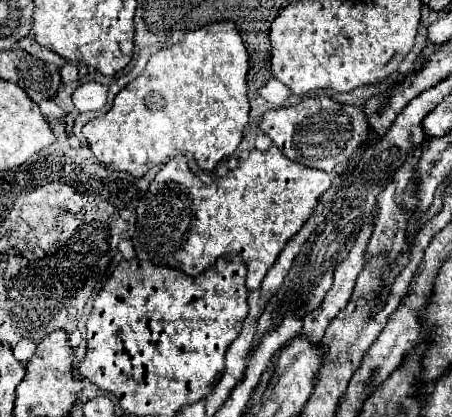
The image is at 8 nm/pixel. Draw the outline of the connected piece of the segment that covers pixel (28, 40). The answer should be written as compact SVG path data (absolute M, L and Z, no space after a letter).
M28 34L26 38L22 38L22 40L18 42L18 46L20 46L22 50L26 50L28 54L32 54L32 56L36 56L36 58L44 60L44 62L52 62L52 64L56 64L58 68L62 68L62 66L66 64L66 60L64 60L64 58L60 58L58 54L54 54L54 52L50 52L50 50L46 50L46 48L42 48L42 46L38 46L38 42L34 40L34 36L32 36L32 34Z

